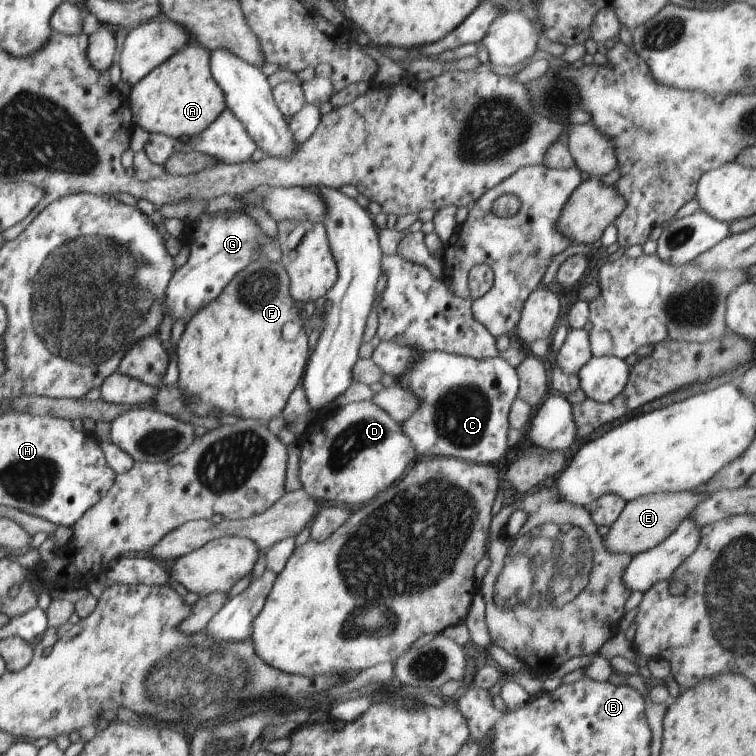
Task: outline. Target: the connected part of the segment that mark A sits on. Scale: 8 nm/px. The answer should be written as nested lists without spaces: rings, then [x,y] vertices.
[[[201,45],[185,47],[149,73],[142,81],[132,85],[128,100],[134,124],[150,134],[159,133],[176,139],[184,135],[192,138],[213,124],[226,106],[224,94],[214,81],[210,71],[209,58],[211,54],[212,52],[204,49]]]

